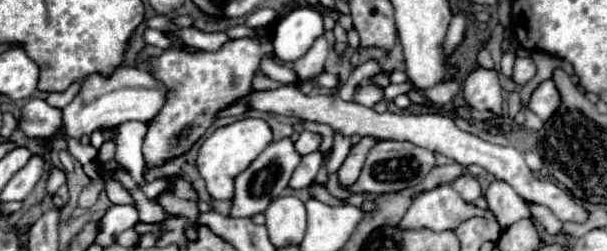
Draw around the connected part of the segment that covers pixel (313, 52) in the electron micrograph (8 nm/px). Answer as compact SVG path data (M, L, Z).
M318 37L314 41L314 45L310 47L310 51L306 55L302 55L296 63L294 63L294 71L298 73L300 77L300 83L306 83L308 79L320 75L324 71L324 61L326 61L326 55L328 55L328 43L322 37Z

